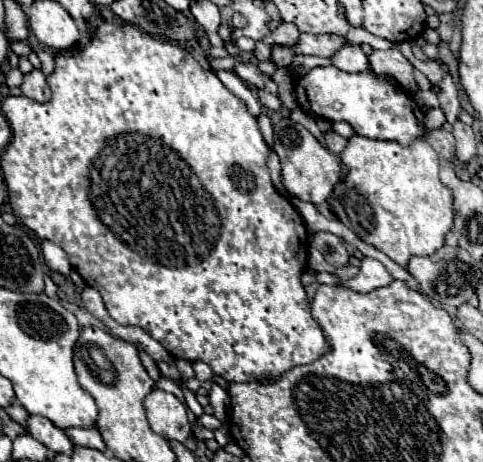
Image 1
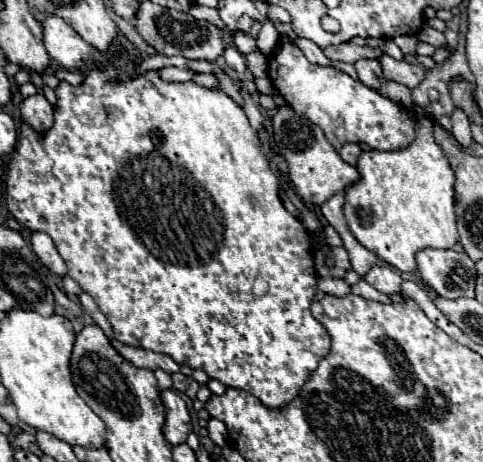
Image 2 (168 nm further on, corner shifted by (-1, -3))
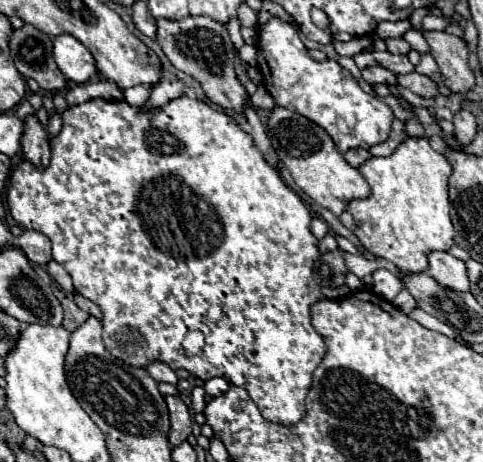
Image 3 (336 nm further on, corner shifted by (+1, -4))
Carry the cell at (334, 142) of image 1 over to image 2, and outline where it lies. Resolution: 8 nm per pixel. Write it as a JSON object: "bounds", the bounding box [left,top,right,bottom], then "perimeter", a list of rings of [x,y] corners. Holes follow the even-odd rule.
{"bounds":[339,143,361,165],"perimeter":[[[345,143],[345,145],[339,149],[341,159],[343,159],[345,163],[349,163],[349,165],[355,165],[359,153],[361,153],[361,149],[359,149],[359,145],[355,145],[355,143]]]}

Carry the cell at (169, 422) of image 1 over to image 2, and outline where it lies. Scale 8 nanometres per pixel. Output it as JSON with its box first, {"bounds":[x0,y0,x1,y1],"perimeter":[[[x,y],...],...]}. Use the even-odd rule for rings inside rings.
{"bounds":[161,389,191,445],"perimeter":[[[173,389],[161,391],[161,401],[165,407],[165,425],[163,425],[165,439],[171,445],[185,443],[187,435],[191,433],[191,417],[185,401]]]}

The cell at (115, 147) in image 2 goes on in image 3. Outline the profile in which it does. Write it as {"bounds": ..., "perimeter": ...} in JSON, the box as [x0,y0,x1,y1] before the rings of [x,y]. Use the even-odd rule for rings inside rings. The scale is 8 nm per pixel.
{"bounds":[7,98,327,426],"perimeter":[[[175,98],[163,108],[155,108],[145,114],[141,114],[139,108],[133,108],[125,102],[111,100],[89,100],[85,104],[67,108],[63,112],[63,128],[59,136],[51,142],[49,168],[39,170],[27,160],[23,160],[11,174],[7,204],[17,224],[21,224],[25,230],[37,230],[51,240],[53,260],[59,262],[71,274],[75,290],[101,308],[103,344],[119,360],[137,368],[145,368],[151,362],[165,362],[171,370],[183,368],[189,374],[201,378],[203,382],[221,376],[227,382],[245,388],[251,400],[261,410],[263,418],[267,418],[269,422],[293,426],[305,416],[305,396],[311,386],[313,370],[319,366],[321,358],[327,352],[323,338],[315,332],[311,324],[311,306],[321,298],[321,288],[311,276],[313,262],[321,254],[317,248],[319,240],[311,234],[311,214],[303,206],[301,198],[287,188],[279,172],[265,162],[253,138],[247,132],[243,132],[225,112],[213,110],[209,104],[193,98]],[[213,304],[221,306],[223,310],[219,322],[207,320],[207,310]],[[191,330],[201,330],[205,334],[203,358],[185,358],[183,338]]]}

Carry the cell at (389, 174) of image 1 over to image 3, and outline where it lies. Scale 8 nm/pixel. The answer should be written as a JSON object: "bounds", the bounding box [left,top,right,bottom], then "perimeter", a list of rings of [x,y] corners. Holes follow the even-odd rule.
{"bounds":[349,138,455,274],"perimeter":[[[407,138],[403,140],[395,152],[387,158],[371,158],[367,160],[359,172],[371,186],[371,196],[365,200],[351,200],[349,212],[355,218],[355,236],[363,244],[367,252],[377,258],[385,258],[395,264],[401,272],[415,274],[427,270],[427,254],[435,250],[449,250],[453,246],[455,228],[451,224],[451,202],[448,195],[448,180],[451,176],[451,164],[439,152],[429,146],[427,138]]]}

